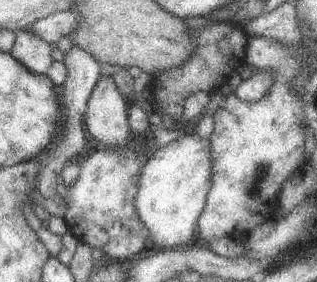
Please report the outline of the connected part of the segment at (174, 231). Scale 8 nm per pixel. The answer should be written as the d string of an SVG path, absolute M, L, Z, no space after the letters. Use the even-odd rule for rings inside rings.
M196 134L180 135L166 146L151 149L148 162L138 177L138 190L134 197L134 206L140 222L148 230L148 238L161 249L179 248L190 244L196 234L196 222L204 210L208 189L212 182L212 158L210 158L210 140Z

